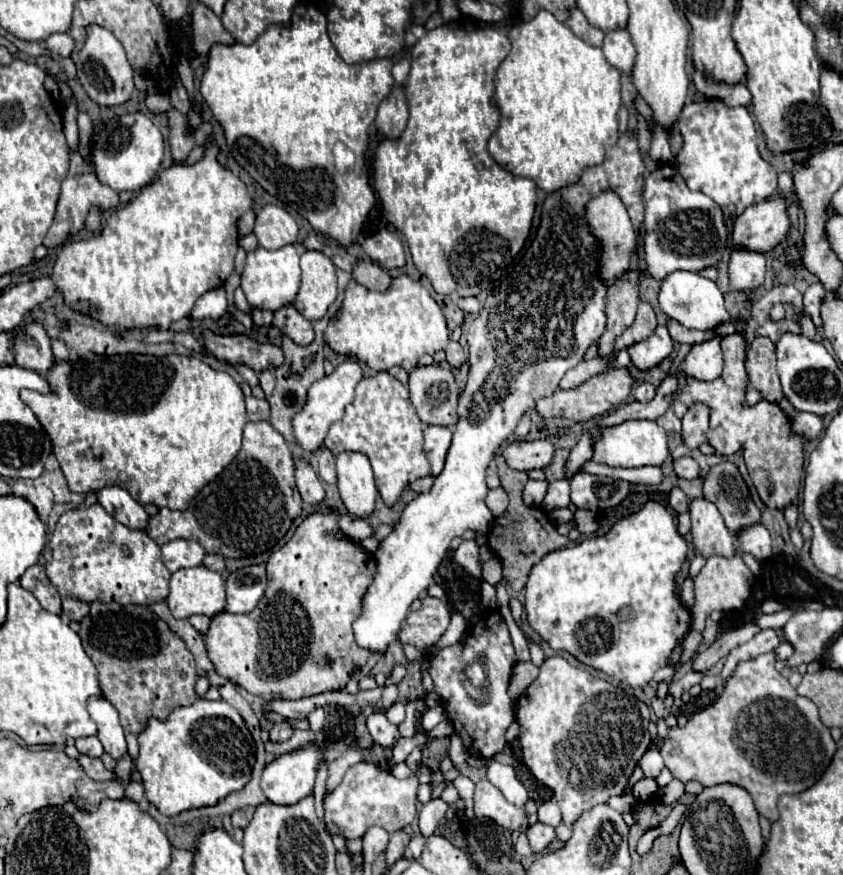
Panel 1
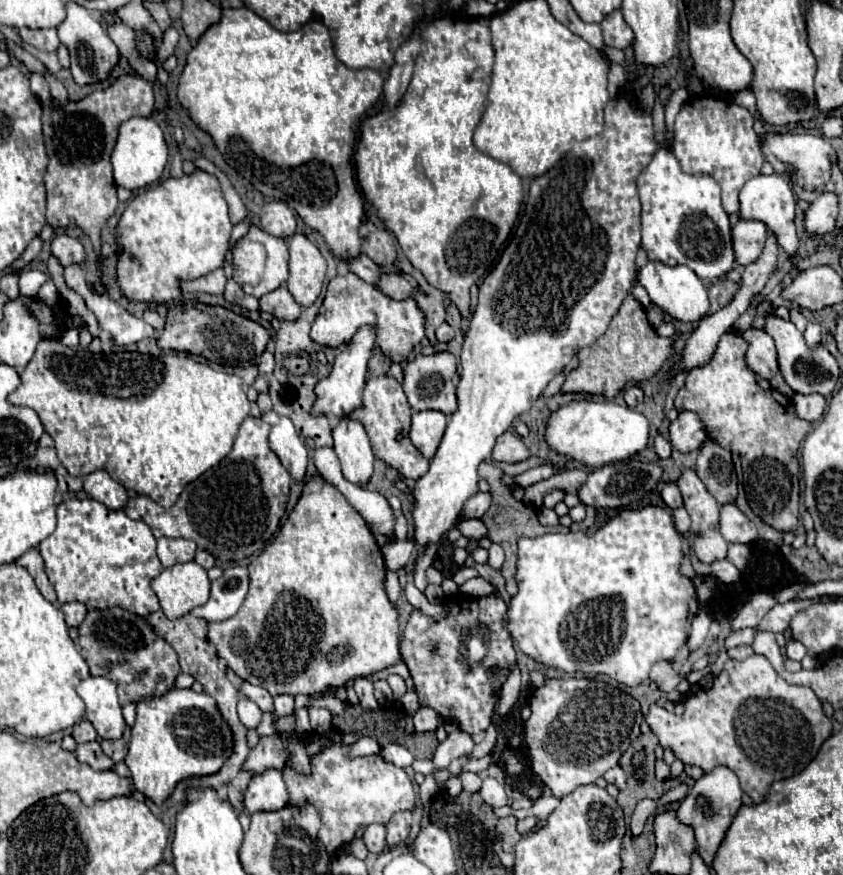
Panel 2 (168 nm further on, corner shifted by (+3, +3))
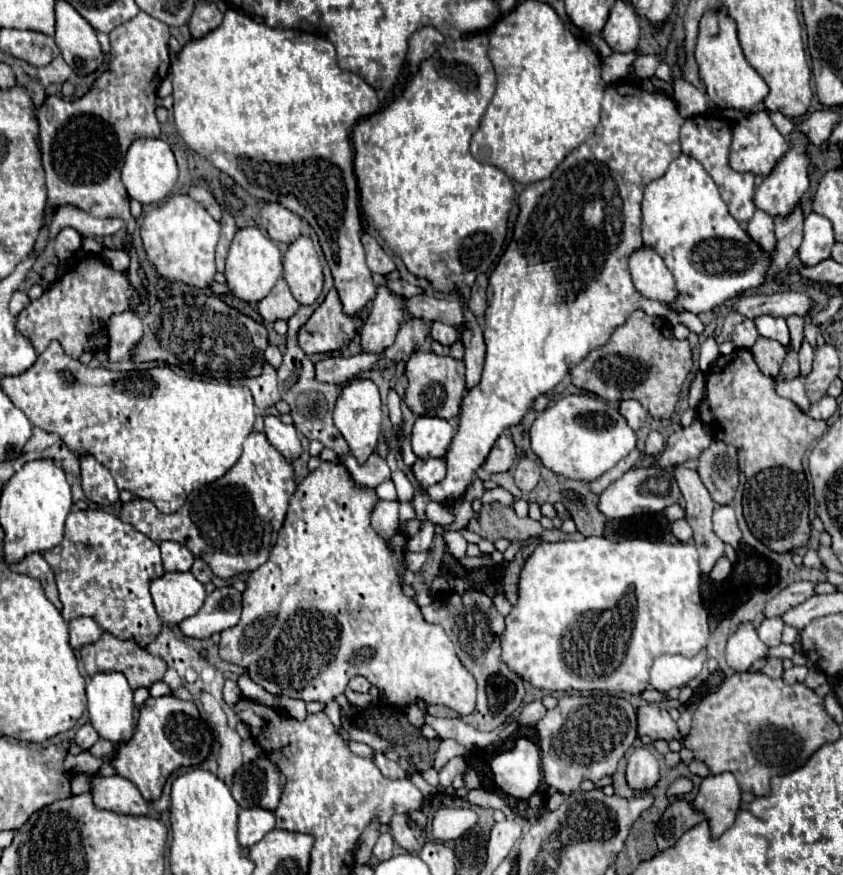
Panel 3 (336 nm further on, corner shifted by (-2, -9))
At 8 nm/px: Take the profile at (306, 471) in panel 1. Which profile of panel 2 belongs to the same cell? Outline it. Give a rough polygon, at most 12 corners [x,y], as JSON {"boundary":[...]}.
{"boundary":[[280,417],[270,449],[294,479],[306,475],[308,451],[294,423]]}

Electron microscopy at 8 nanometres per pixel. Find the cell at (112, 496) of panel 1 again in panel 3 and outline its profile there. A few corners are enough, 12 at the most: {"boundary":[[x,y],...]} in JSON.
{"boundary":[[81,457],[85,497],[99,507],[119,501],[111,473]]}

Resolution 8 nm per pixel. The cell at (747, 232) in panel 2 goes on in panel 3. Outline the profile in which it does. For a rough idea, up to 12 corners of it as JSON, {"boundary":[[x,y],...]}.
{"boundary":[[755,211],[749,237],[771,253],[775,249],[773,219]]}

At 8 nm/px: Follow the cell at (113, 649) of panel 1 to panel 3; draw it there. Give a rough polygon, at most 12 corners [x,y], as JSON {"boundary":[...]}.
{"boundary":[[103,633],[81,647],[89,677],[123,673],[133,691],[161,681],[167,663],[135,639]]}

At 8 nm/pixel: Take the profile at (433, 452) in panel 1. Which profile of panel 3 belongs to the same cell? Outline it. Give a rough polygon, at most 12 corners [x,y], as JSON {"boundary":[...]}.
{"boundary":[[417,417],[411,437],[419,459],[443,457],[455,427]]}

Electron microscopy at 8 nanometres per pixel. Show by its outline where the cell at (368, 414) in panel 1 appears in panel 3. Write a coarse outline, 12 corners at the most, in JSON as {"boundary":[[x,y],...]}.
{"boundary":[[443,459],[413,465],[415,481],[427,489],[445,477]]}

